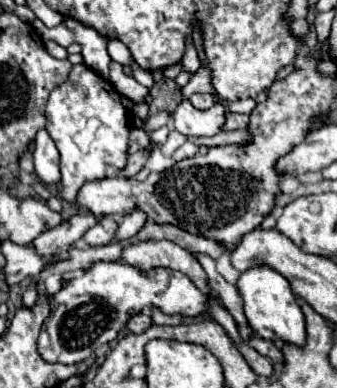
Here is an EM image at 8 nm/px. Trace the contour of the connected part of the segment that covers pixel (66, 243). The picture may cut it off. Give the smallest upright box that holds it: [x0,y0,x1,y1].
[27,215,97,259]

